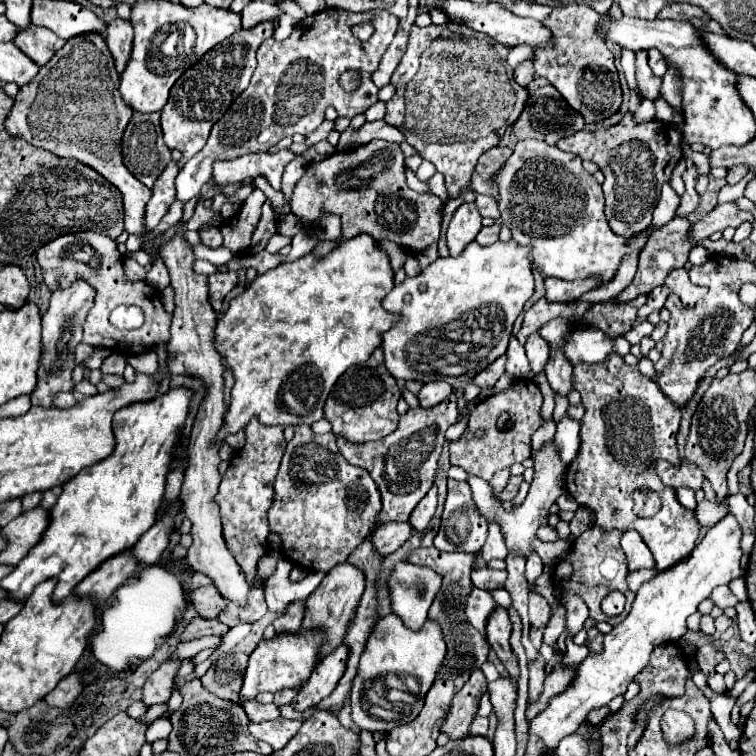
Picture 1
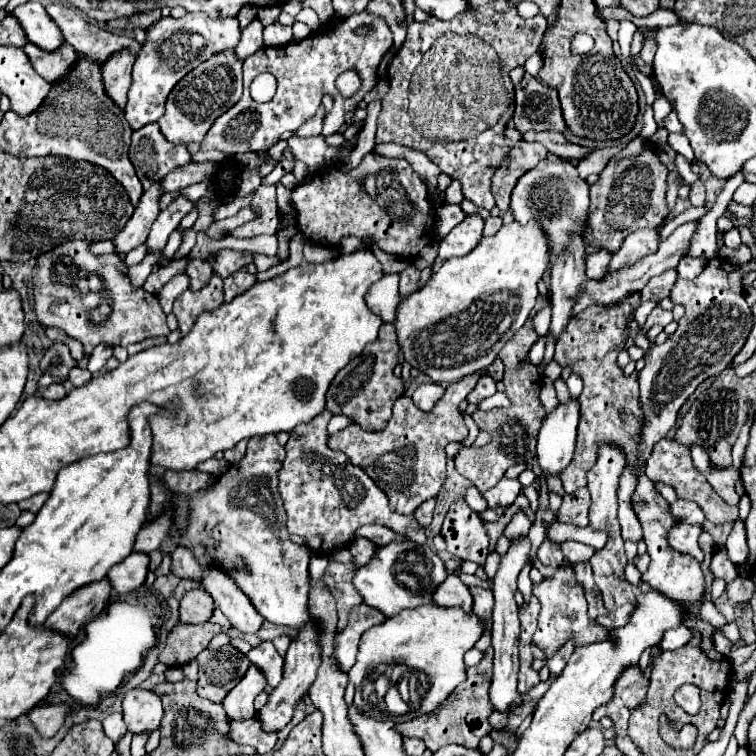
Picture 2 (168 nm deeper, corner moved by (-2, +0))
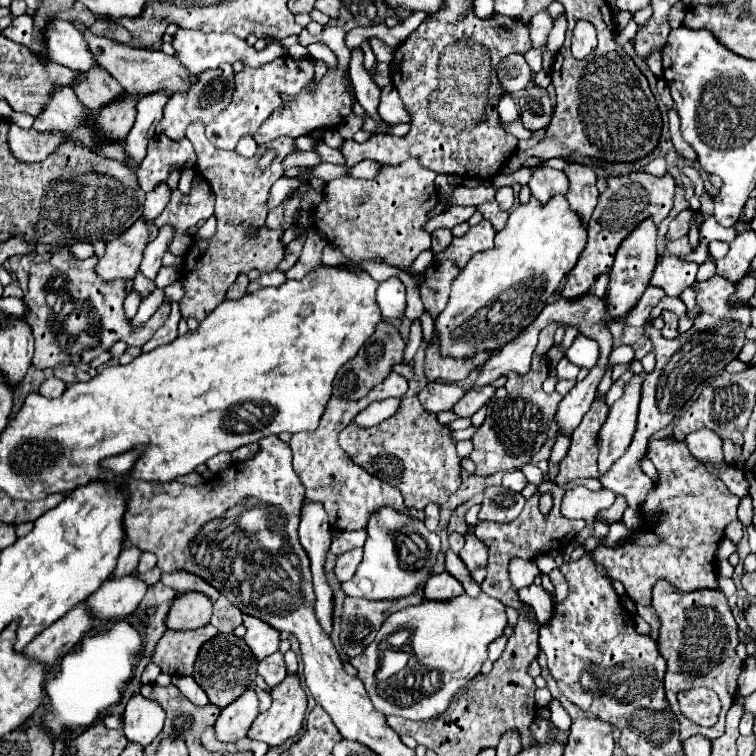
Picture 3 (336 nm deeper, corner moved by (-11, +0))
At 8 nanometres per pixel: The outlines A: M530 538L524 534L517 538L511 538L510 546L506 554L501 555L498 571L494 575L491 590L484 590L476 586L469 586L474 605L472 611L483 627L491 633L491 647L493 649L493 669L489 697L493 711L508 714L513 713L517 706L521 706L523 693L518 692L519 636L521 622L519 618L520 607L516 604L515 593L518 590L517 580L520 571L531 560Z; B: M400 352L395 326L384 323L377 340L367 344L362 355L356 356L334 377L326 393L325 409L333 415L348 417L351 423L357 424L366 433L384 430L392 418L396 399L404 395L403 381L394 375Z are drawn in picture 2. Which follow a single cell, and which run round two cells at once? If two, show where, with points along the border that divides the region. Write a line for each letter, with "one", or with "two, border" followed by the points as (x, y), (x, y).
A: two, border (492, 590), (494, 603), (492, 623), (489, 631)
B: one

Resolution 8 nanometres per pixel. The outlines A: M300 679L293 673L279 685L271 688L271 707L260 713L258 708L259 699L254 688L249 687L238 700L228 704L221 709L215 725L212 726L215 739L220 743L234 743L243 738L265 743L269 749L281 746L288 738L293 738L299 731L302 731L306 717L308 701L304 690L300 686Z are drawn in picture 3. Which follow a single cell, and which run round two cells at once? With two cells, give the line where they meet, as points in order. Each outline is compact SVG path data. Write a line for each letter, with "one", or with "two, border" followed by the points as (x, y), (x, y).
A: two, border (260, 713), (247, 729), (246, 737)

